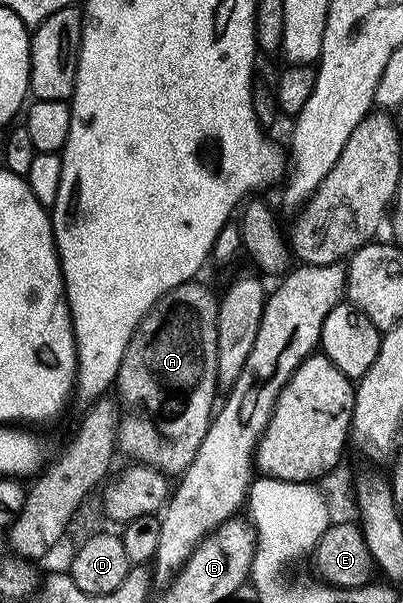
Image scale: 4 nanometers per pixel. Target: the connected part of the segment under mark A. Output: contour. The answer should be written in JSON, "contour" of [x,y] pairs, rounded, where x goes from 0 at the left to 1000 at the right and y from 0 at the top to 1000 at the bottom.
{"contour":[[[491,468],[437,473],[355,526],[318,566],[288,630],[290,660],[308,677],[290,746],[414,791],[449,789],[476,771],[536,682],[531,653],[546,648],[538,552],[546,496]]]}

